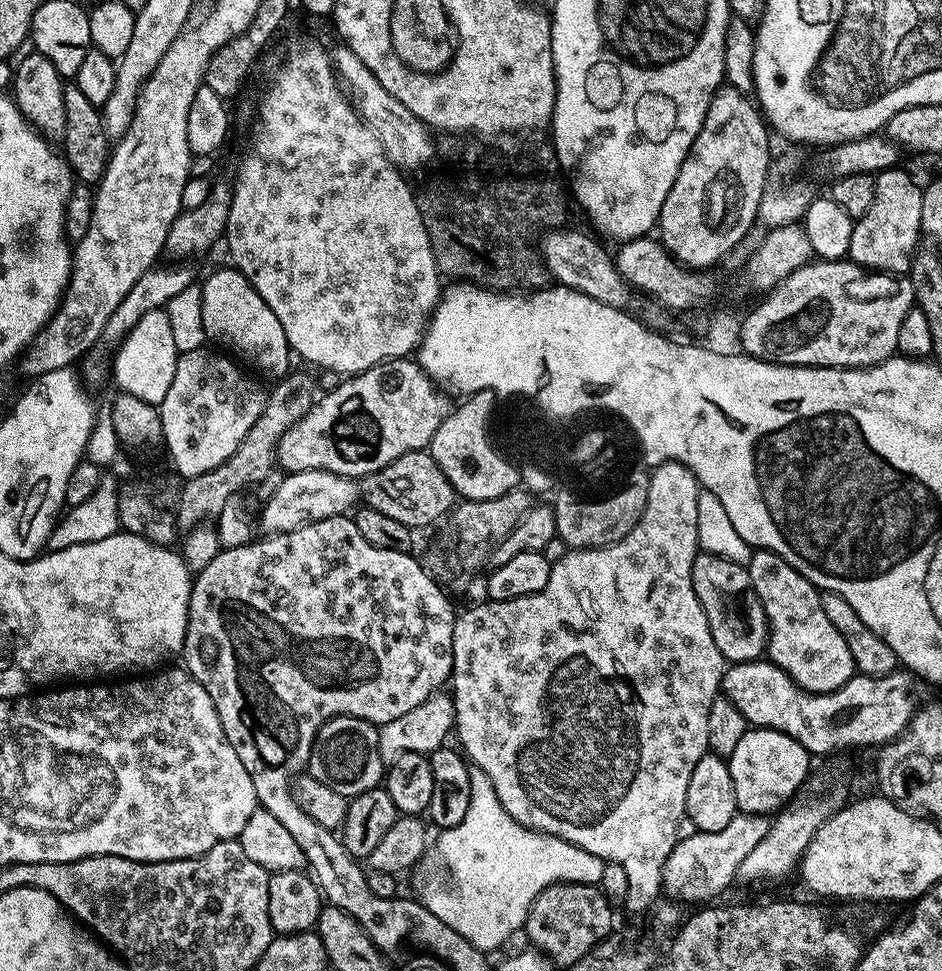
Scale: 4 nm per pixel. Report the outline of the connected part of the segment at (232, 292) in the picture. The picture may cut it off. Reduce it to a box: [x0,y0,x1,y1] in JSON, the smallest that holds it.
[200,267,290,378]

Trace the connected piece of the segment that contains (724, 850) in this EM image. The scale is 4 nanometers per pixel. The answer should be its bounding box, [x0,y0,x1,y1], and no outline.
[663,814,769,902]

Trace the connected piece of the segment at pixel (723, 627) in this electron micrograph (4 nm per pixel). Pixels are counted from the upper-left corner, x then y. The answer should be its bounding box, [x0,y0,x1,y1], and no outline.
[692,554,768,665]

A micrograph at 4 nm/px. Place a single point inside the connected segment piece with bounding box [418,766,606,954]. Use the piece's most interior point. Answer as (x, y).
(496, 867)

